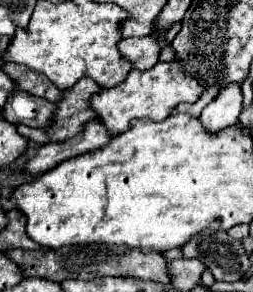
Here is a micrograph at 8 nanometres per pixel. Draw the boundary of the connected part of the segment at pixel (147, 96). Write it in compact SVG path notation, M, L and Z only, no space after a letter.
M169 61L169 63L157 63L149 71L131 69L131 73L121 85L111 89L101 89L99 93L95 93L89 101L89 107L95 111L97 119L105 125L105 129L111 135L117 135L129 129L129 123L133 119L161 121L169 117L179 103L195 103L201 97L201 93L203 93L201 83L195 77L187 75L181 69L179 61Z

